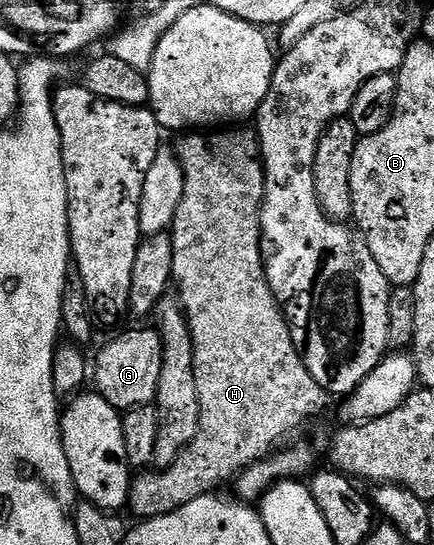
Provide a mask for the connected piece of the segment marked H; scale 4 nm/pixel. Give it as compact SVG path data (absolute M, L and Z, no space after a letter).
M232 127L227 131L212 131L205 135L200 131L192 131L174 145L174 152L180 159L180 166L184 172L184 186L182 187L182 203L178 203L178 215L174 215L174 223L170 230L170 236L174 243L174 267L172 279L175 292L178 294L181 309L184 310L184 318L188 320L190 335L192 336L192 350L194 351L194 379L198 383L198 395L200 396L200 426L198 435L178 455L178 459L170 467L159 471L144 471L132 482L132 490L128 492L127 508L132 509L136 519L149 517L161 517L170 511L178 511L178 507L186 507L186 503L194 503L194 499L206 497L217 492L219 485L235 482L240 476L240 470L250 467L255 461L269 457L273 451L279 450L285 444L284 441L291 433L296 433L311 417L324 413L328 409L330 394L306 371L304 360L300 358L300 352L292 342L292 332L288 330L288 320L280 310L274 291L270 291L270 283L266 279L264 260L260 254L260 205L264 201L264 162L260 159L260 142L255 132L248 133L244 127Z

